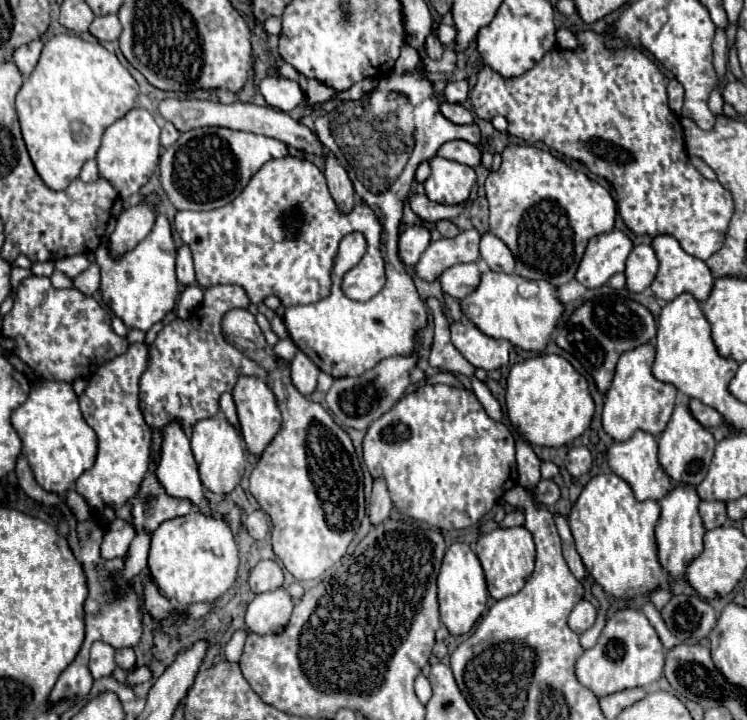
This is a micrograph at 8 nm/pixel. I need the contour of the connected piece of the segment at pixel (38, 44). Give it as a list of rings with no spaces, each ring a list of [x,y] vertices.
[[[38,37],[36,41],[26,43],[26,45],[22,45],[22,47],[18,47],[18,49],[14,51],[12,61],[18,65],[18,69],[20,69],[20,73],[22,73],[24,77],[28,77],[28,75],[32,73],[32,69],[36,67],[36,63],[38,63],[38,59],[40,59],[42,45],[44,45],[44,41],[42,41],[42,37]]]

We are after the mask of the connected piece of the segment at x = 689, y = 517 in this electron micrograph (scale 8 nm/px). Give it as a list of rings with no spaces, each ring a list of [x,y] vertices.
[[[676,485],[666,497],[660,499],[660,519],[656,525],[656,541],[658,541],[658,559],[662,567],[670,573],[672,579],[680,579],[692,561],[692,557],[700,555],[702,537],[706,533],[702,525],[702,517],[698,513],[700,497],[694,485]]]

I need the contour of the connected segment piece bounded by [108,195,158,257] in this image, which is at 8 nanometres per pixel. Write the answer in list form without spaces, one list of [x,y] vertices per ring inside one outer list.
[[[148,195],[148,203],[140,203],[120,213],[116,229],[108,239],[108,253],[112,257],[120,257],[126,251],[132,251],[152,231],[152,225],[156,221],[152,205],[156,201],[156,195]]]

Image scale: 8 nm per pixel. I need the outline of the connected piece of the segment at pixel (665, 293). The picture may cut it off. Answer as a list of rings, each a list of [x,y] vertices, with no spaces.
[[[658,235],[658,237],[654,237],[652,247],[654,247],[656,257],[660,261],[660,269],[656,273],[656,279],[650,285],[652,293],[658,299],[662,299],[662,301],[672,301],[680,293],[692,293],[700,303],[704,303],[708,299],[712,287],[714,287],[714,277],[712,277],[710,269],[706,267],[706,263],[702,259],[698,259],[698,257],[688,255],[672,235]]]

